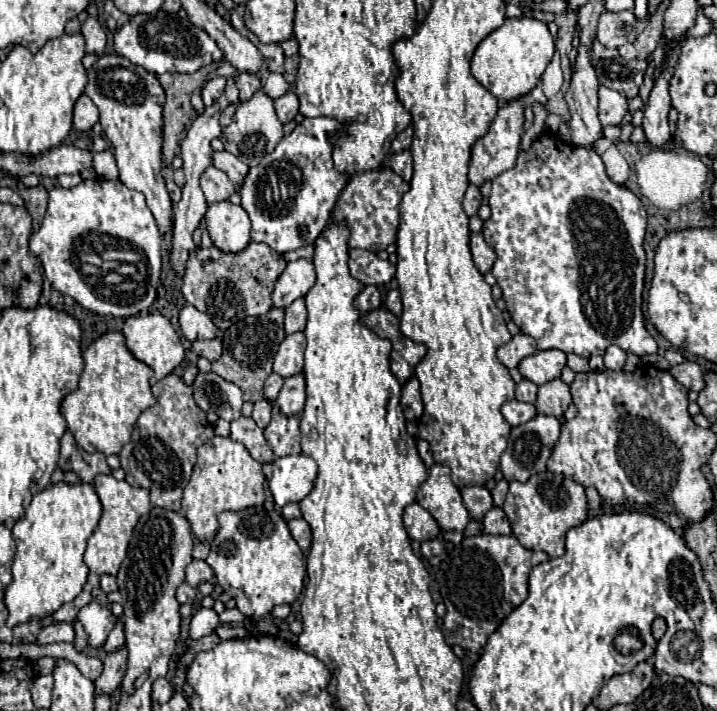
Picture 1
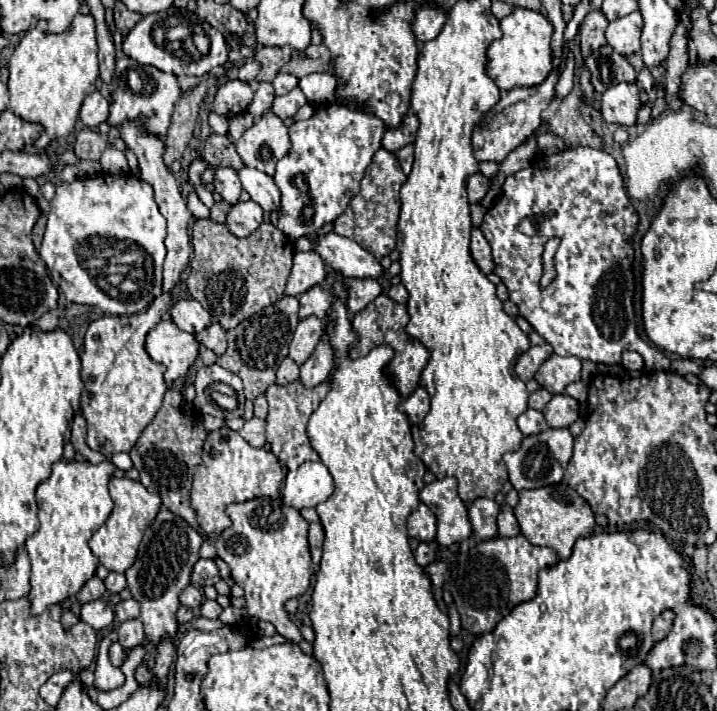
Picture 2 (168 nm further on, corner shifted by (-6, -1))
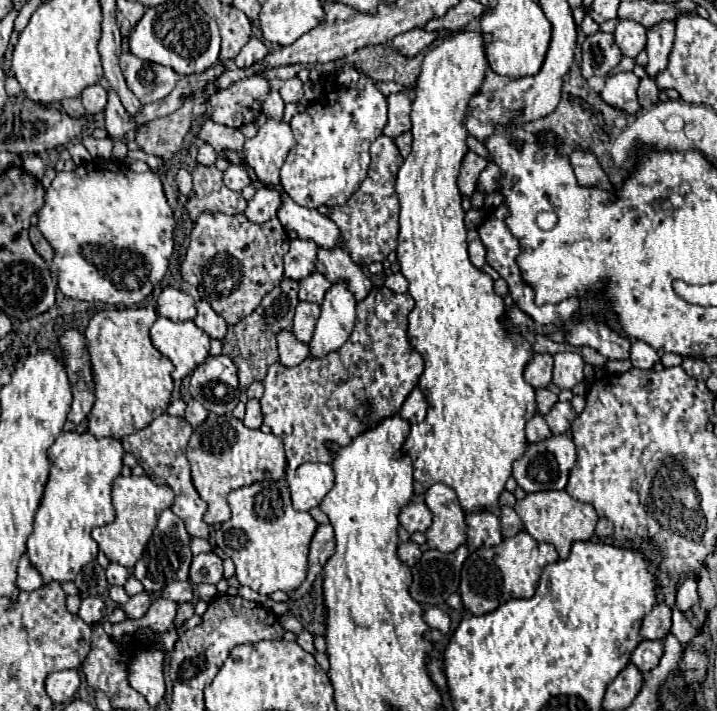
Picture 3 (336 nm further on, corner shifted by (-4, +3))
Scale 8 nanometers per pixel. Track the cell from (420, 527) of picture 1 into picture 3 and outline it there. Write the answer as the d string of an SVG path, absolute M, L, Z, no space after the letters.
M413 500L401 510L399 522L409 534L425 532L431 526L431 512L423 500Z

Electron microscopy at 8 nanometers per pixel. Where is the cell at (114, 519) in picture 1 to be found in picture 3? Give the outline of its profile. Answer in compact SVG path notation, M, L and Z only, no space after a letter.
M117 476L113 482L113 508L115 508L115 520L107 526L95 528L91 532L93 540L97 542L99 550L109 558L109 562L121 564L127 570L135 566L135 562L141 558L153 528L157 524L159 510L165 510L173 504L173 492L169 486L157 486L147 476Z

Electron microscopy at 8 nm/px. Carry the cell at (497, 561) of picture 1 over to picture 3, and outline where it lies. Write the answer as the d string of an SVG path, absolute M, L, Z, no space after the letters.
M525 530L511 538L505 538L499 546L473 550L463 562L459 582L459 594L465 610L469 610L475 616L483 616L487 612L493 612L503 600L531 598L537 590L543 566L555 560L557 560L555 546L533 540Z

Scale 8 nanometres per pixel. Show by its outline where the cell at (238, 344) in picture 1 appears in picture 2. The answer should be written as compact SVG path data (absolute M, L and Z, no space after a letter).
M283 296L275 304L263 308L259 314L253 314L251 318L243 320L237 328L227 330L229 346L227 352L219 356L217 364L235 372L243 380L247 400L255 400L259 394L267 390L269 384L275 382L275 368L287 356L289 342L293 338L293 328L299 322L297 310L299 310L299 300L295 296Z

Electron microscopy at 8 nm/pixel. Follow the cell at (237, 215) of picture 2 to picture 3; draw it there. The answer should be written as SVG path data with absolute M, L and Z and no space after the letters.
M261 188L257 190L257 194L247 202L247 208L245 208L245 216L247 220L251 222L267 222L275 216L277 208L281 204L281 196L277 190L273 188Z

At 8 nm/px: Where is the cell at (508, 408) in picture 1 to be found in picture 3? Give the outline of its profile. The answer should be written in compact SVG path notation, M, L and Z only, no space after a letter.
M535 412L535 416L527 422L525 432L527 432L527 440L529 440L529 442L539 442L539 440L551 436L549 426L545 424L545 420L543 420L543 416L541 416L539 412Z

